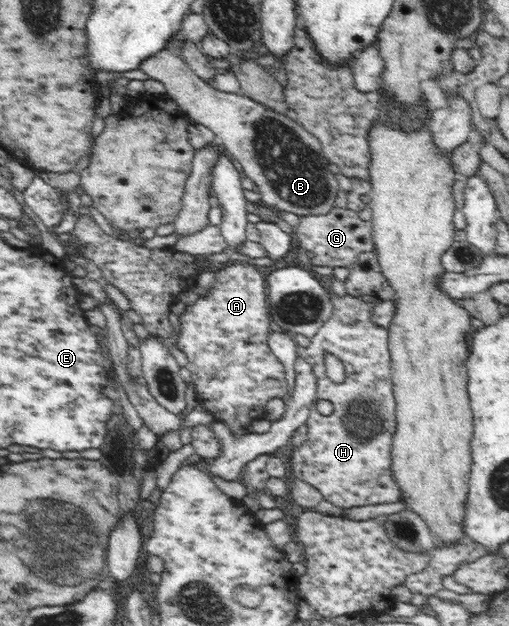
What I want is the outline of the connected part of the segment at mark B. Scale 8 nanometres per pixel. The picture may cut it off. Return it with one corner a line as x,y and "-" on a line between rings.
169,48
160,50
156,55
144,60
140,68
149,78
164,84
168,94
175,103
186,112
191,122
206,126
216,135
215,141
228,149
236,158
236,165
245,172
258,186
262,198
260,203
269,208
277,208
285,212
293,212
298,216
328,214
335,207
338,181
330,169
329,160
322,152
321,141
313,136
296,120
286,114
279,113
239,93
220,92
212,88
210,83
200,78
184,59

